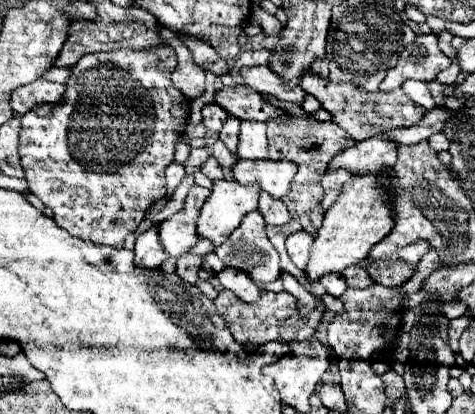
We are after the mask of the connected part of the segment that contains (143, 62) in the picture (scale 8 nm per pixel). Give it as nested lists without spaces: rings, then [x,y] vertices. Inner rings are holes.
[[[156,47],[150,51],[134,51],[134,49],[118,49],[118,51],[102,51],[94,55],[84,55],[70,71],[70,79],[66,83],[66,95],[64,103],[60,107],[36,107],[36,111],[28,111],[28,115],[22,115],[22,127],[20,127],[20,161],[26,171],[26,183],[30,193],[34,193],[50,211],[52,219],[56,221],[58,227],[66,229],[68,233],[88,239],[96,245],[110,245],[110,247],[122,247],[124,237],[134,231],[140,221],[146,215],[146,209],[152,207],[156,201],[160,201],[166,195],[166,167],[174,161],[174,147],[176,141],[180,139],[182,131],[186,129],[188,123],[188,113],[190,113],[190,101],[174,87],[170,79],[156,79],[158,73],[172,73],[176,67],[176,53],[172,47]]]

